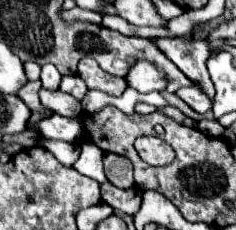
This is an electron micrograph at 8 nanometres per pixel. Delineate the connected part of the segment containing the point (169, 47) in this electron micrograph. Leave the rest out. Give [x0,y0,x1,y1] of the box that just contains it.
[150,38,214,98]

